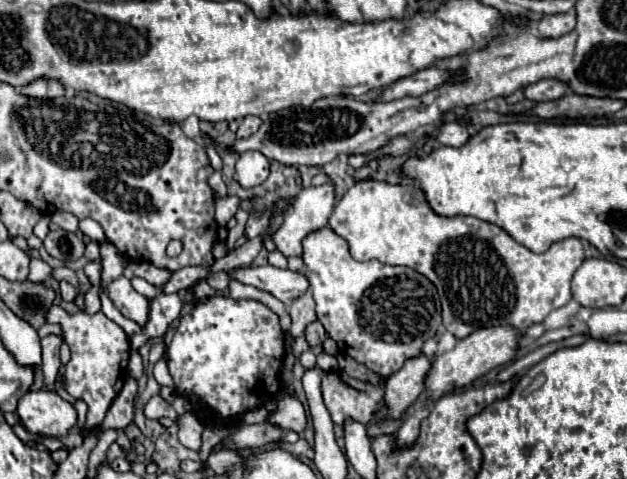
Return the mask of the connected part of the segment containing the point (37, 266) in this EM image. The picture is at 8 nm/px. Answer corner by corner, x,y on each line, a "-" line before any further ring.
32,259
32,263
30,263
30,275
28,275
28,281
42,283
42,281
46,281
50,275
52,275
52,267
50,267
48,263
44,263
42,259

